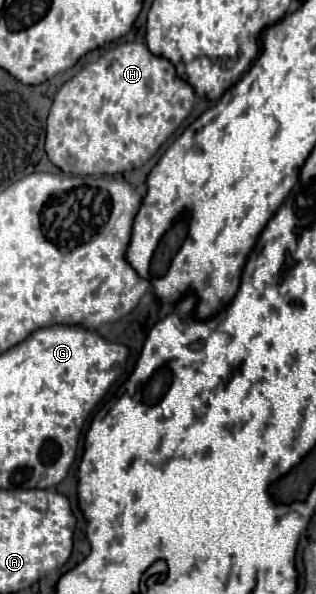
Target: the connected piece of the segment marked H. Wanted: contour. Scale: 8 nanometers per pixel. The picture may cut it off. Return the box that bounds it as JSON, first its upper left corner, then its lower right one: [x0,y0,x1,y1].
[46,42,192,174]

